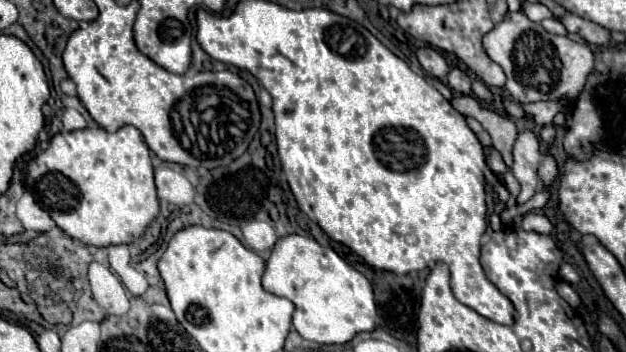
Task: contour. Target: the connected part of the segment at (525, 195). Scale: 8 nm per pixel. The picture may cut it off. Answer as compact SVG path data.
M531 131L519 133L515 147L513 147L513 157L515 157L515 163L511 167L511 173L515 175L515 179L521 185L521 193L517 197L517 203L523 205L539 189L537 167L541 163L541 153L539 153L539 141Z

